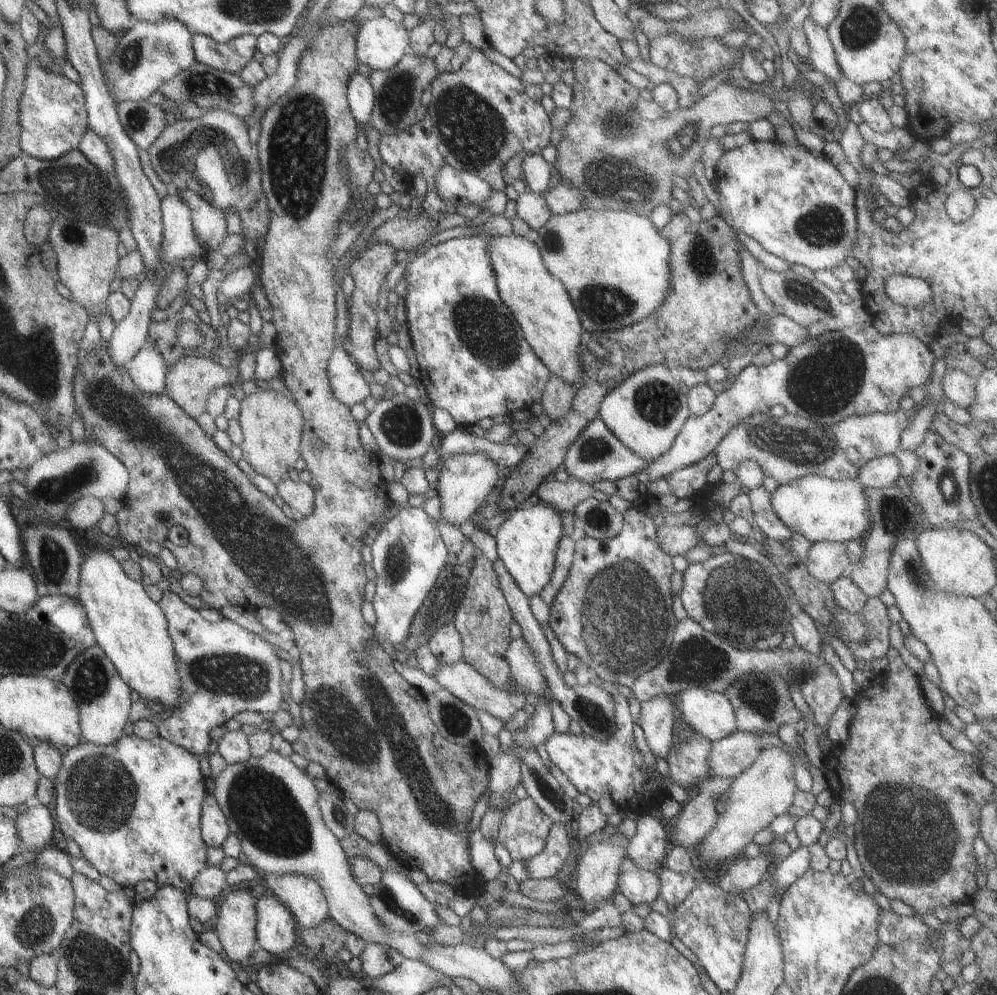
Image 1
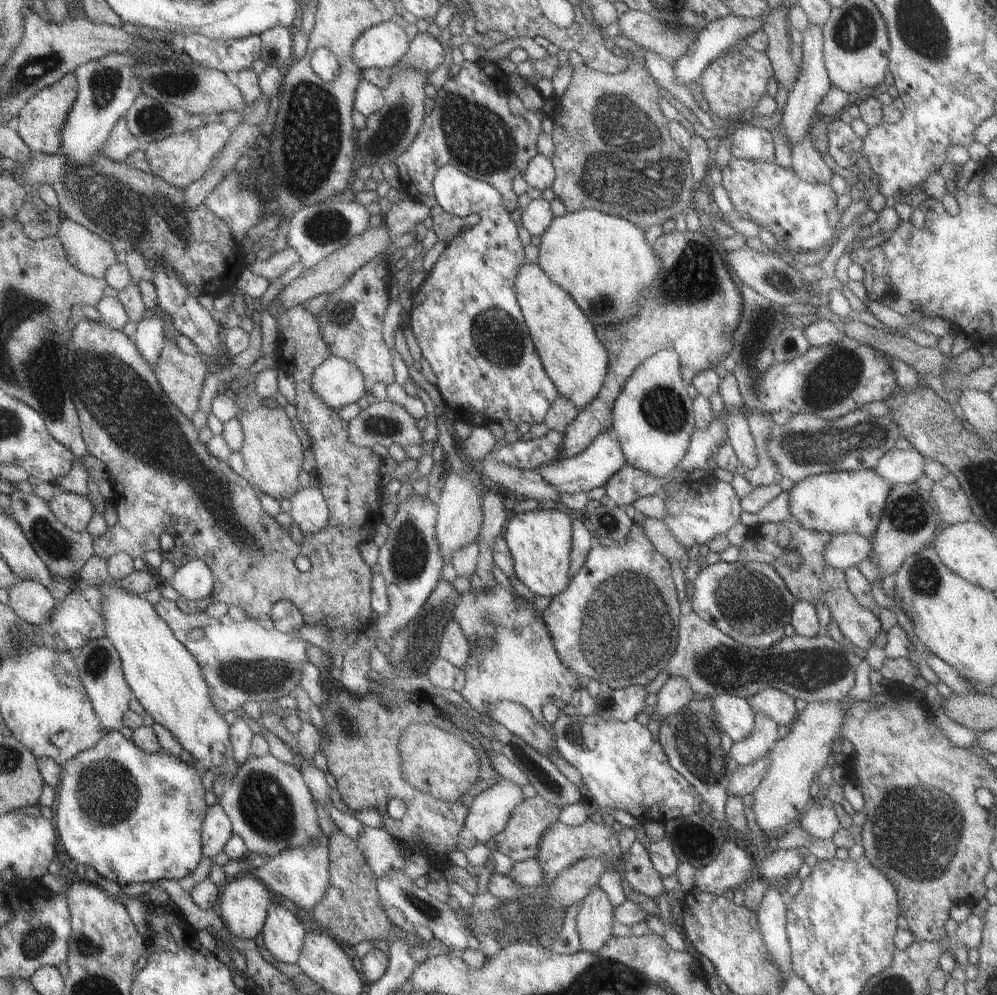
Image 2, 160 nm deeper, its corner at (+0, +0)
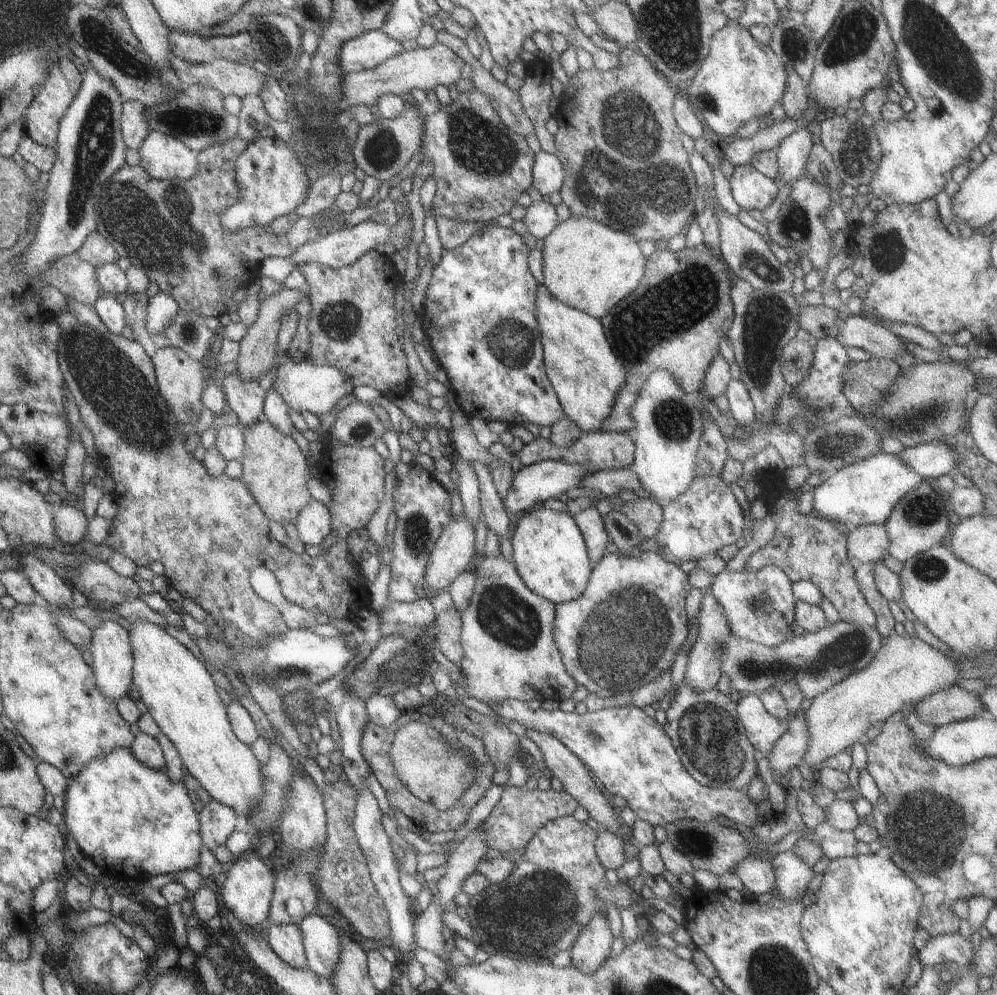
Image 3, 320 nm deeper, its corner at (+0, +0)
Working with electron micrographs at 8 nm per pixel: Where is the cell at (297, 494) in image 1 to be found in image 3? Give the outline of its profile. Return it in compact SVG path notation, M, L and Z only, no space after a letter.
M311 498L299 509L293 525L303 544L320 544L331 532L328 508Z

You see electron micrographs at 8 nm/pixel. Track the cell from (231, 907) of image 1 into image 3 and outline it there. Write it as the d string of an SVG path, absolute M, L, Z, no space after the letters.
M248 851L232 859L231 868L225 874L226 877L220 887L219 895L221 907L227 908L246 928L251 929L255 925L265 923L270 907L275 873L267 868L267 865L257 858L257 855Z

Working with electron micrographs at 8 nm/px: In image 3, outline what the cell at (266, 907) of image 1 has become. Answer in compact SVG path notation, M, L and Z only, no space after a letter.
M269 923L269 929L264 933L264 938L279 960L293 968L306 968L300 932L296 924Z

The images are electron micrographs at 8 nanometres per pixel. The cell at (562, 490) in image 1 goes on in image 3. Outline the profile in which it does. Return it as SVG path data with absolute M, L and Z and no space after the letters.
M461 409L450 414L451 427L448 431L451 433L450 441L460 454L459 458L466 461L481 461L490 470L490 460L493 460L495 456L490 455L487 449L484 449L474 438L468 419Z

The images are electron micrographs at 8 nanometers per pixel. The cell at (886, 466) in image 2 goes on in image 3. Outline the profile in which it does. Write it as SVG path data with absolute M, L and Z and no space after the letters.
M939 442L905 447L897 456L912 471L928 481L947 474L958 463L958 456L947 445Z

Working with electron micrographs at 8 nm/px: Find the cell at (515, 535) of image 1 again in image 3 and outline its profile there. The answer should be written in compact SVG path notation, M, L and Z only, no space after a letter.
M544 507L523 512L516 523L509 542L512 563L523 584L553 604L578 597L586 587L594 564L587 556L583 537L573 517L564 511Z

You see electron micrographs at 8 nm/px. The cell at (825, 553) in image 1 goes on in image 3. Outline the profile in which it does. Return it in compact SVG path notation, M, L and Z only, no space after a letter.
M883 523L849 528L846 538L846 557L852 567L861 563L888 561L888 536Z

